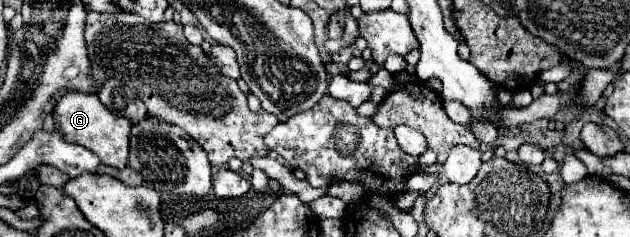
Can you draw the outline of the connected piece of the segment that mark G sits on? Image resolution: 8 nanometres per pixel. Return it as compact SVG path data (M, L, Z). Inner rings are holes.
M68 92L56 100L56 106L52 110L52 118L56 122L56 130L62 134L66 142L80 144L88 150L92 150L102 164L124 168L128 162L128 138L132 122L126 118L116 118L100 100L96 94L84 94L84 92Z

